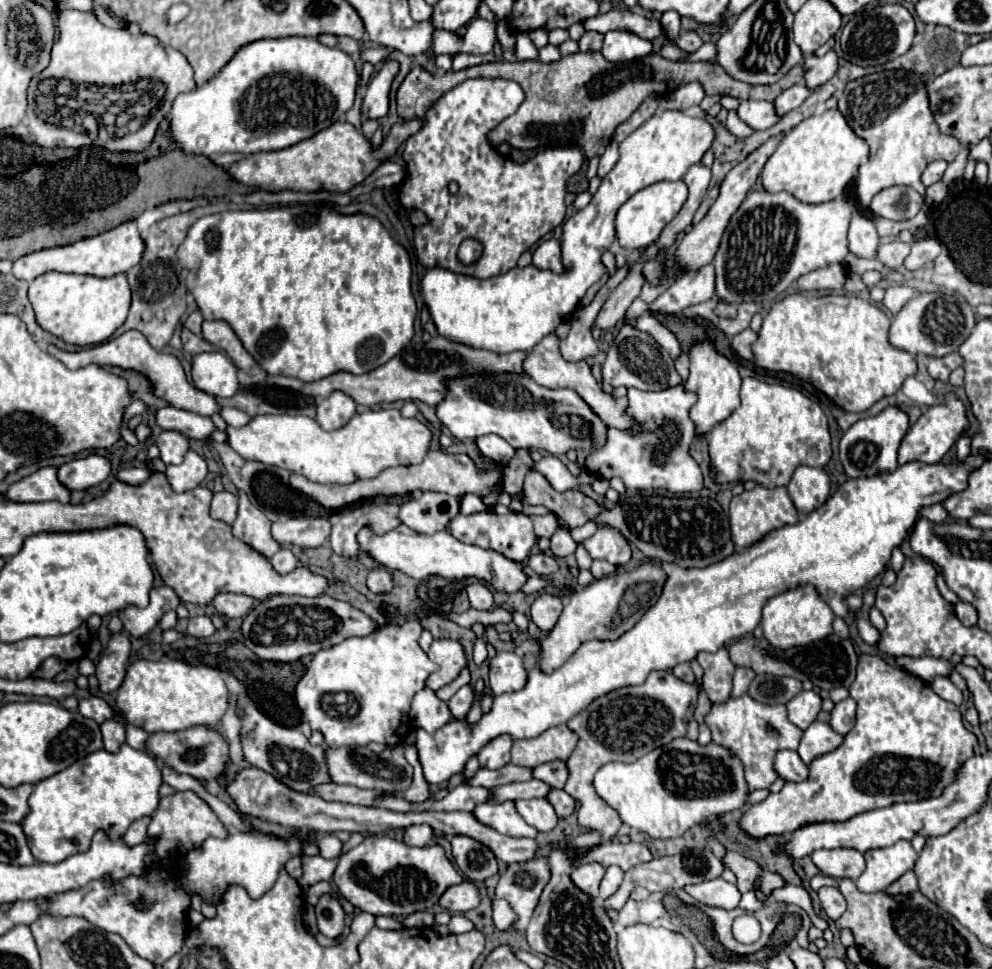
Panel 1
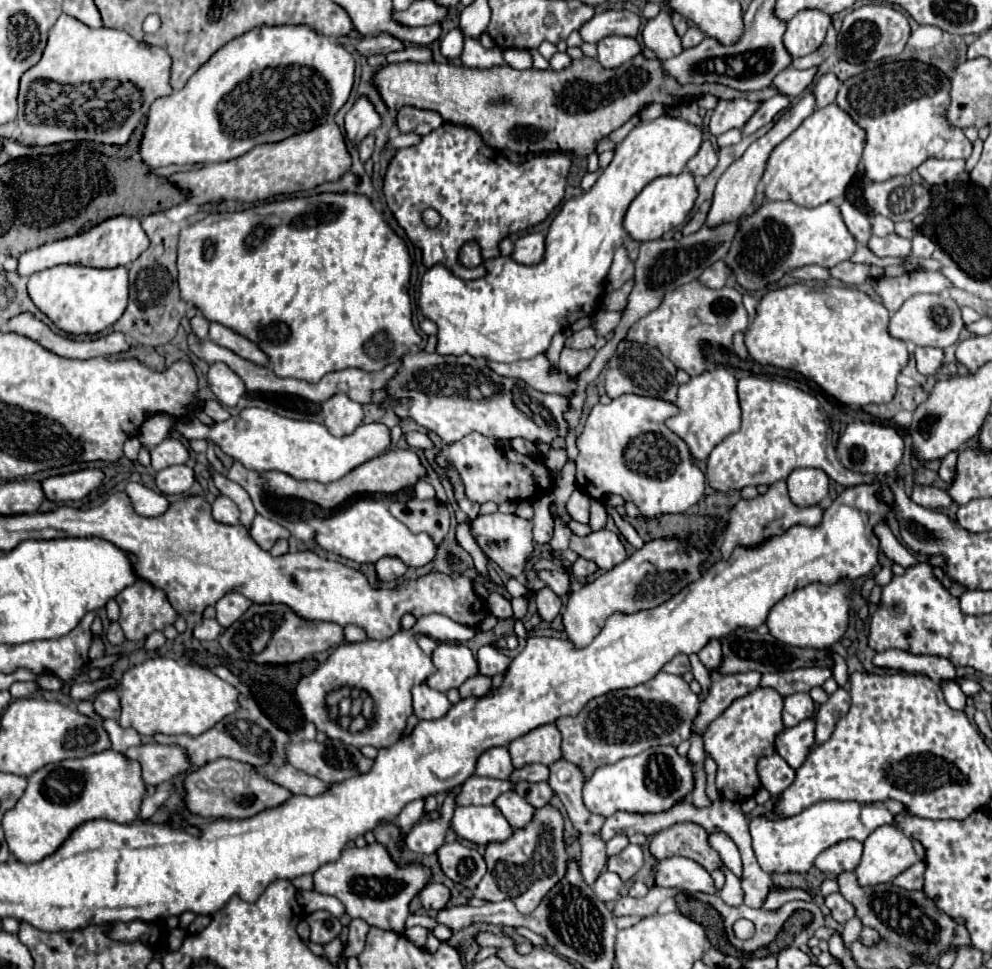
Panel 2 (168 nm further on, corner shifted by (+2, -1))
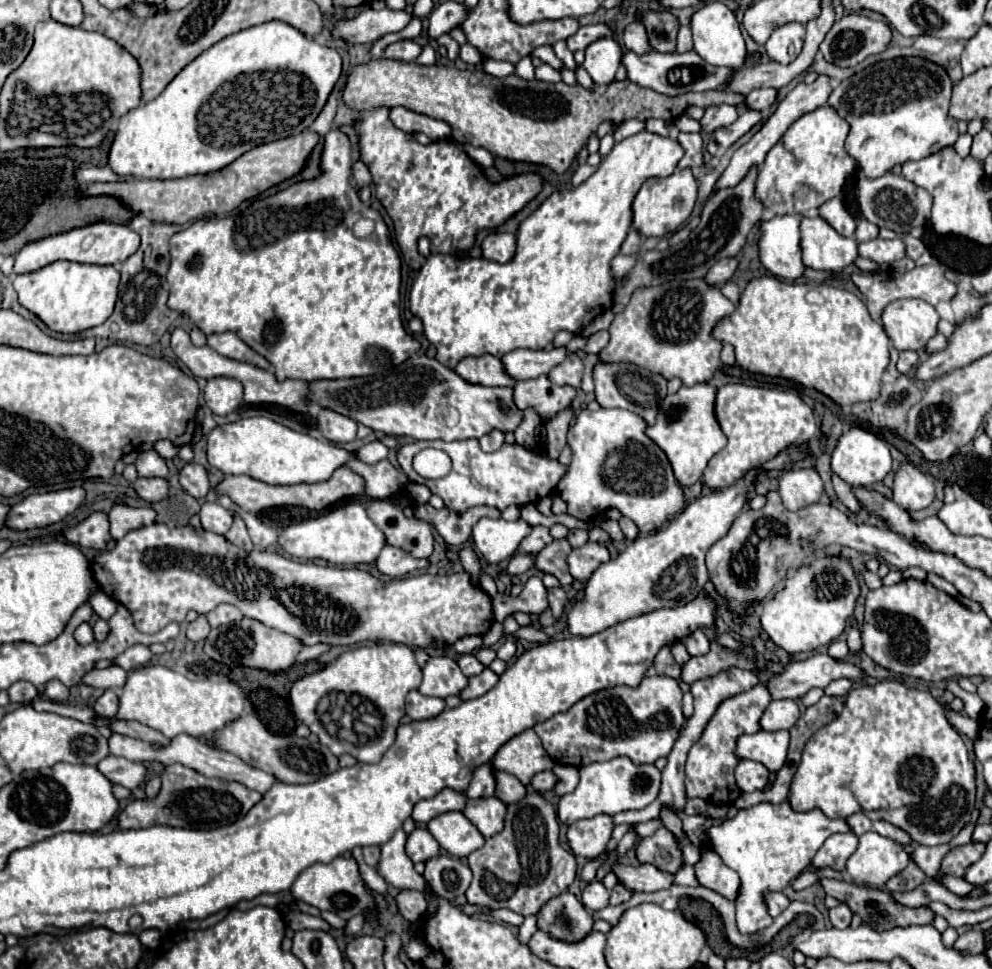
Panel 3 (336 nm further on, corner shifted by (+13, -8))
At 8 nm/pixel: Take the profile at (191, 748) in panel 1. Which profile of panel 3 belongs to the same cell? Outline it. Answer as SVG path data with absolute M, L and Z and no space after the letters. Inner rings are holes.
M107 756L97 764L97 770L111 782L125 788L135 788L145 780L145 766L121 756Z

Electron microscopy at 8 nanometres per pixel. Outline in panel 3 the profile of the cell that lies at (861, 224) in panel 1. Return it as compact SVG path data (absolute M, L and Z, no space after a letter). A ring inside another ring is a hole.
M831 198L831 200L823 202L821 208L819 208L819 216L821 216L825 222L829 222L839 234L843 234L843 236L847 236L847 238L853 236L853 232L855 232L855 220L853 220L853 216L845 210L841 198Z

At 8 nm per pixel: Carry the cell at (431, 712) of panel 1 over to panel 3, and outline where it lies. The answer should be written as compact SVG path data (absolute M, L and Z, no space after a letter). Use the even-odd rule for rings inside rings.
M411 690L405 700L405 710L411 716L411 720L427 720L435 718L439 712L443 712L445 700L443 698L431 698L423 696L419 690Z

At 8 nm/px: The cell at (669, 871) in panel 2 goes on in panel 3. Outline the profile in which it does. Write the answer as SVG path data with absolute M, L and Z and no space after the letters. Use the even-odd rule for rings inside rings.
M613 862L611 872L615 872L619 882L633 892L657 892L657 890L667 890L673 884L673 874L659 872L653 864L641 864L633 868Z

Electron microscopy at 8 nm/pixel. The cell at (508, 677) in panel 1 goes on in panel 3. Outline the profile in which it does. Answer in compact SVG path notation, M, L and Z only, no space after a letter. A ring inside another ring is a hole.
M463 654L463 656L459 656L457 664L459 664L459 668L461 668L461 672L463 672L465 676L477 676L477 674L485 668L481 662L477 662L477 658L475 658L473 654Z

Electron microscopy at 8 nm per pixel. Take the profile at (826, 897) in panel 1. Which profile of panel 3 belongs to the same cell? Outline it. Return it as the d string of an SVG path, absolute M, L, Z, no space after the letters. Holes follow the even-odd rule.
M839 904L837 908L831 908L829 910L829 918L831 918L831 924L835 928L847 928L851 924L851 918L853 918L853 912L849 910L847 904Z

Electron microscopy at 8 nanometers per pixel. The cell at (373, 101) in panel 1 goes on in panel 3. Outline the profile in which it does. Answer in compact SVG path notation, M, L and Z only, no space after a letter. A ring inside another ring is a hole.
M331 130L325 138L323 138L323 150L321 150L321 174L313 180L301 180L297 184L287 186L285 190L275 192L273 196L267 198L255 198L251 200L251 204L245 210L235 210L219 220L211 218L207 222L193 222L187 230L177 232L169 246L171 246L171 268L167 272L167 282L171 286L169 292L169 308L187 314L189 320L193 320L193 324L205 332L205 334L215 334L215 332L235 332L247 346L251 346L255 352L259 352L261 356L265 356L271 366L275 368L275 376L279 376L279 380L285 378L293 378L293 380L331 380L331 378L355 378L355 376L371 376L371 374L379 374L385 370L391 370L399 364L403 364L409 356L413 356L421 344L405 332L403 324L401 324L401 308L399 308L399 286L401 286L401 260L397 250L391 244L391 236L389 230L385 226L385 222L375 226L375 232L367 238L355 238L351 228L353 224L363 218L363 210L365 204L359 200L359 192L351 182L351 166L353 166L353 158L351 158L351 142L349 138L339 132L339 130Z

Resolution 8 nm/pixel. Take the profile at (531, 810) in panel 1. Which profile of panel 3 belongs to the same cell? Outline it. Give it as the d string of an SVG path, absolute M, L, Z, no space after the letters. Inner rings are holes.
M487 798L487 800L467 800L463 814L469 822L477 826L477 830L489 838L495 836L495 832L503 830L503 816L505 816L505 804L499 798Z

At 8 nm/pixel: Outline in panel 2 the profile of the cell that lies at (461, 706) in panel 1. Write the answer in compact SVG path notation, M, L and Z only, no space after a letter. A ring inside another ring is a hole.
M474 675L470 677L470 681L464 681L462 687L458 689L460 691L460 697L462 699L468 699L468 697L484 697L490 693L490 683L492 679L490 677L484 677L484 675Z

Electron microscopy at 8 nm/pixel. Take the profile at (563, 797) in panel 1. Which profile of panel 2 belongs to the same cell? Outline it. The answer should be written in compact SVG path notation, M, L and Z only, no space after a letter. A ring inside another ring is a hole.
M520 781L518 785L516 785L516 793L518 795L522 795L528 803L532 803L534 807L546 807L550 801L552 801L552 797L554 797L554 791L550 789L550 785L548 783L534 783L534 785L530 785L530 783L526 783L526 781Z

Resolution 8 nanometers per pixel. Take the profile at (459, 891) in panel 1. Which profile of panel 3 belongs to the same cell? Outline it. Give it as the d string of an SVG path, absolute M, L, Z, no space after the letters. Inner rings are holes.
M401 890L395 896L395 902L397 902L397 908L399 908L401 916L407 922L419 922L425 916L427 902L425 902L425 896L417 890Z

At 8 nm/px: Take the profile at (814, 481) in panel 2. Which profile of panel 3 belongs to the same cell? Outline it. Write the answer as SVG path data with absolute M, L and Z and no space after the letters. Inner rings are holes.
M815 468L787 470L779 478L779 494L787 510L801 510L807 504L819 502L823 494L823 482Z

